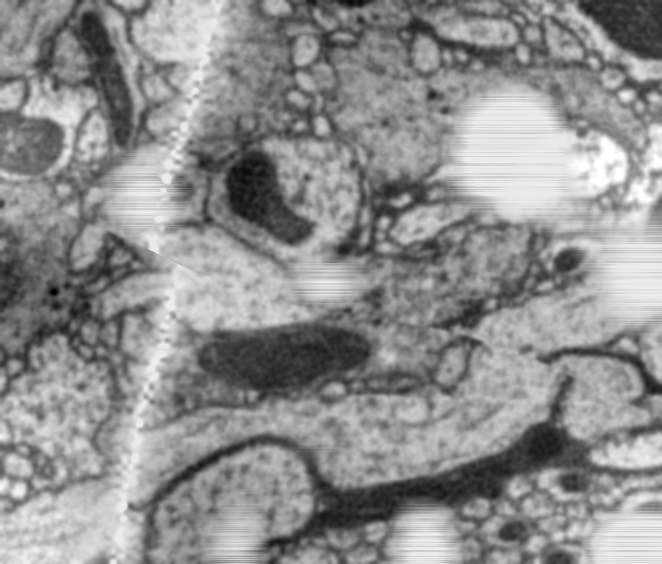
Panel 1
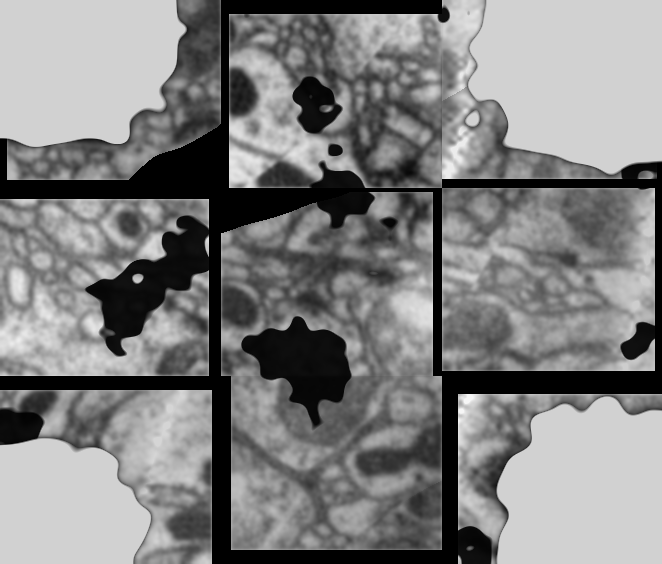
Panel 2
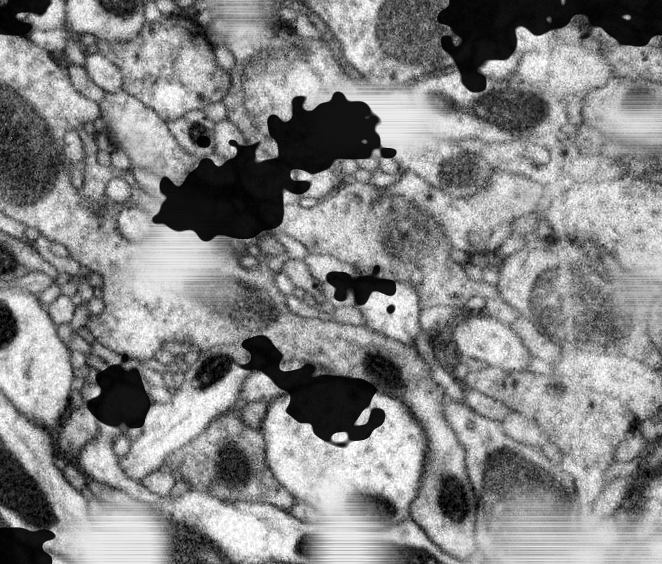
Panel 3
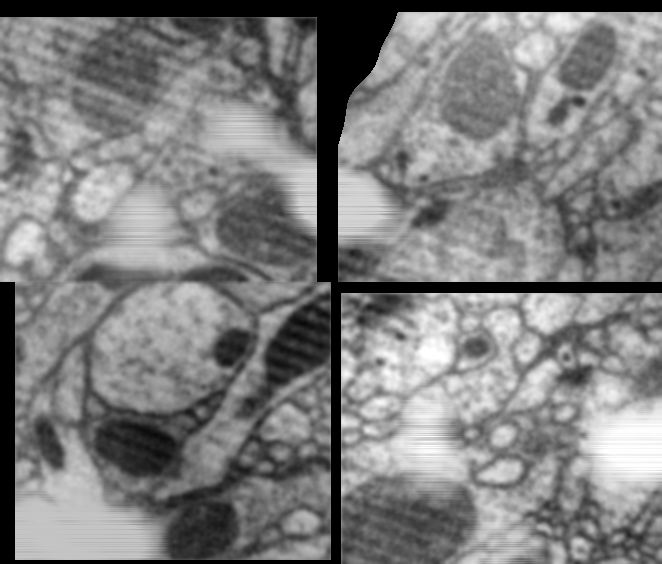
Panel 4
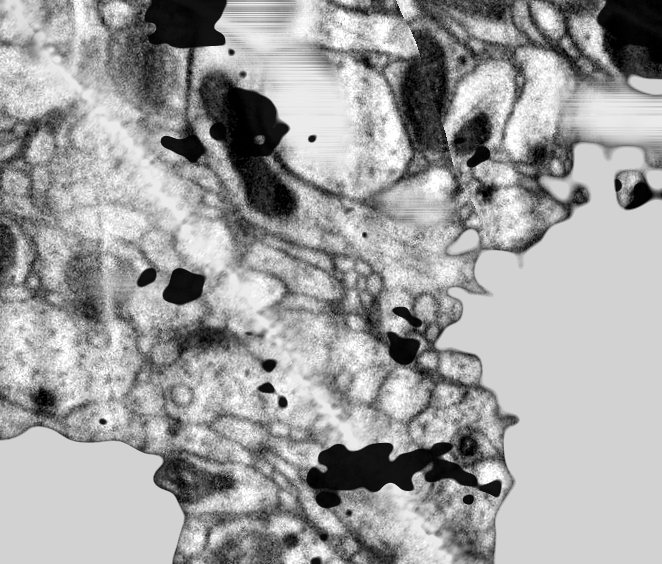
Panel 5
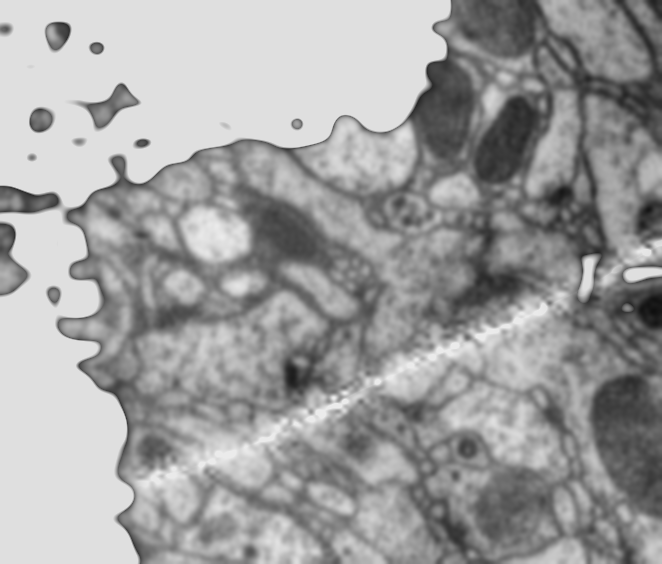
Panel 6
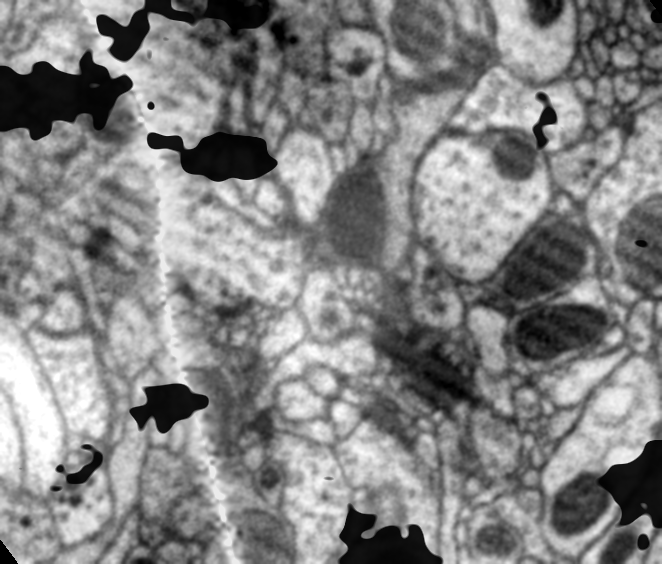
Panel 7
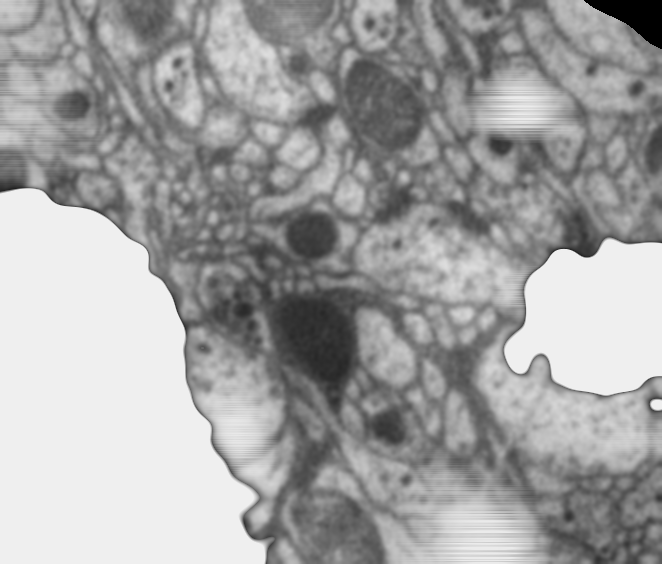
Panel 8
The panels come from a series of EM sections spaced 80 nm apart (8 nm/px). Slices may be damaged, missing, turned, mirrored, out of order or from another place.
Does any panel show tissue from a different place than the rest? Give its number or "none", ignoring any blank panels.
1

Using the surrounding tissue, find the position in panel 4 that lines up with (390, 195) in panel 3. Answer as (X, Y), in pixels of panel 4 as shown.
(616, 202)

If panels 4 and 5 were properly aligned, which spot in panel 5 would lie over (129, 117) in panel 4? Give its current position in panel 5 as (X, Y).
(118, 255)

